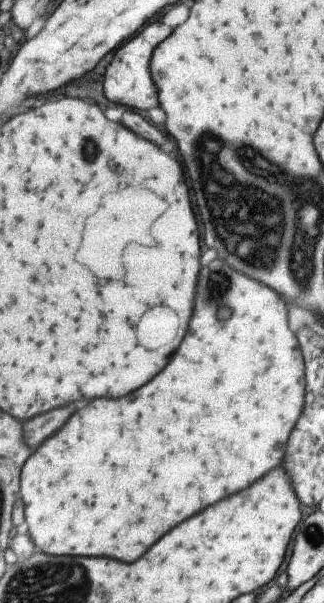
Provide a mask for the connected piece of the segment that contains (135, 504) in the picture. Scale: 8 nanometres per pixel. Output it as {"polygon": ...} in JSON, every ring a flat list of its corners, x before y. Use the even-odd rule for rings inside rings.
{"polygon":[[214,259,208,265,204,265,196,279,196,297,192,307,192,317,188,321,188,333,184,335,178,349,172,353,168,365,156,377,152,377,148,383,138,387,136,391,120,397,120,399,94,399,86,407,80,407,74,411,68,421,48,437,40,447,37,447,22,464,19,475,19,493,24,506,24,532,29,536,32,548,48,555,82,555,82,557,110,557,124,563,134,561,140,557,142,549,148,549,162,533,166,533,170,527,178,525,180,521,188,519,190,515,206,509,208,505,218,503,224,497,230,497,252,483,256,483,260,477,264,477,268,471,281,465,283,461,286,443,294,424,302,413,304,403,304,365,298,351,296,336,288,328,286,306,281,297,278,297,272,289,266,285,236,273,230,265,224,265,222,259],[220,307,230,309,230,315,226,319,218,319,216,311]]}

